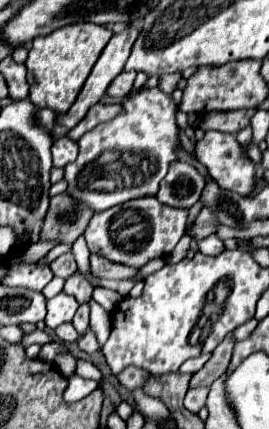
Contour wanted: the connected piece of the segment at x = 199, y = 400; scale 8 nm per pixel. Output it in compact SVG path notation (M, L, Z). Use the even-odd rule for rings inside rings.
M206 387L188 389L188 393L184 397L184 407L188 411L192 411L192 413L198 413L206 405L206 397L208 397L208 389Z

